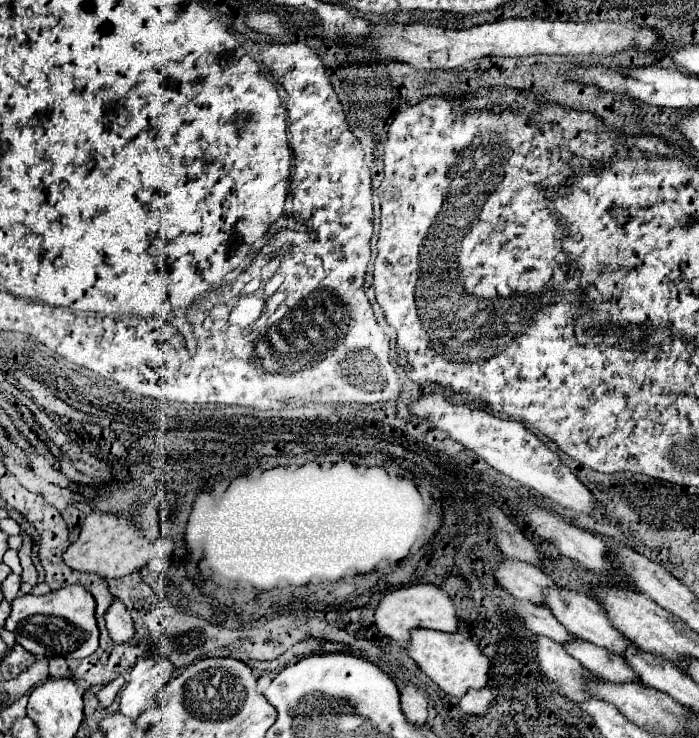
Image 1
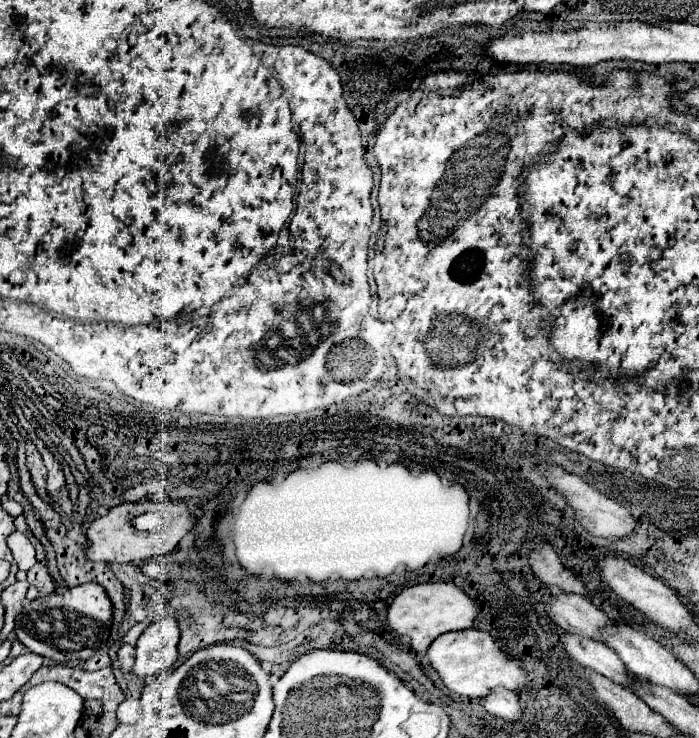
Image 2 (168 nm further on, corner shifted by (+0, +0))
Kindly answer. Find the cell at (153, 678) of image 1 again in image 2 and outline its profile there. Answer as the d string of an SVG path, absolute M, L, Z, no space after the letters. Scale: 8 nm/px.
M160 616L150 624L136 642L136 664L132 668L136 680L144 684L150 676L168 670L178 660L178 640L180 630L174 616Z

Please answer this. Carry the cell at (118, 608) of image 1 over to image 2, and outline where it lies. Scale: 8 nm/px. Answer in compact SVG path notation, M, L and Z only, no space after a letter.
M124 644L120 650L118 650L118 664L124 672L130 672L132 670L132 664L134 664L134 646L132 644Z

